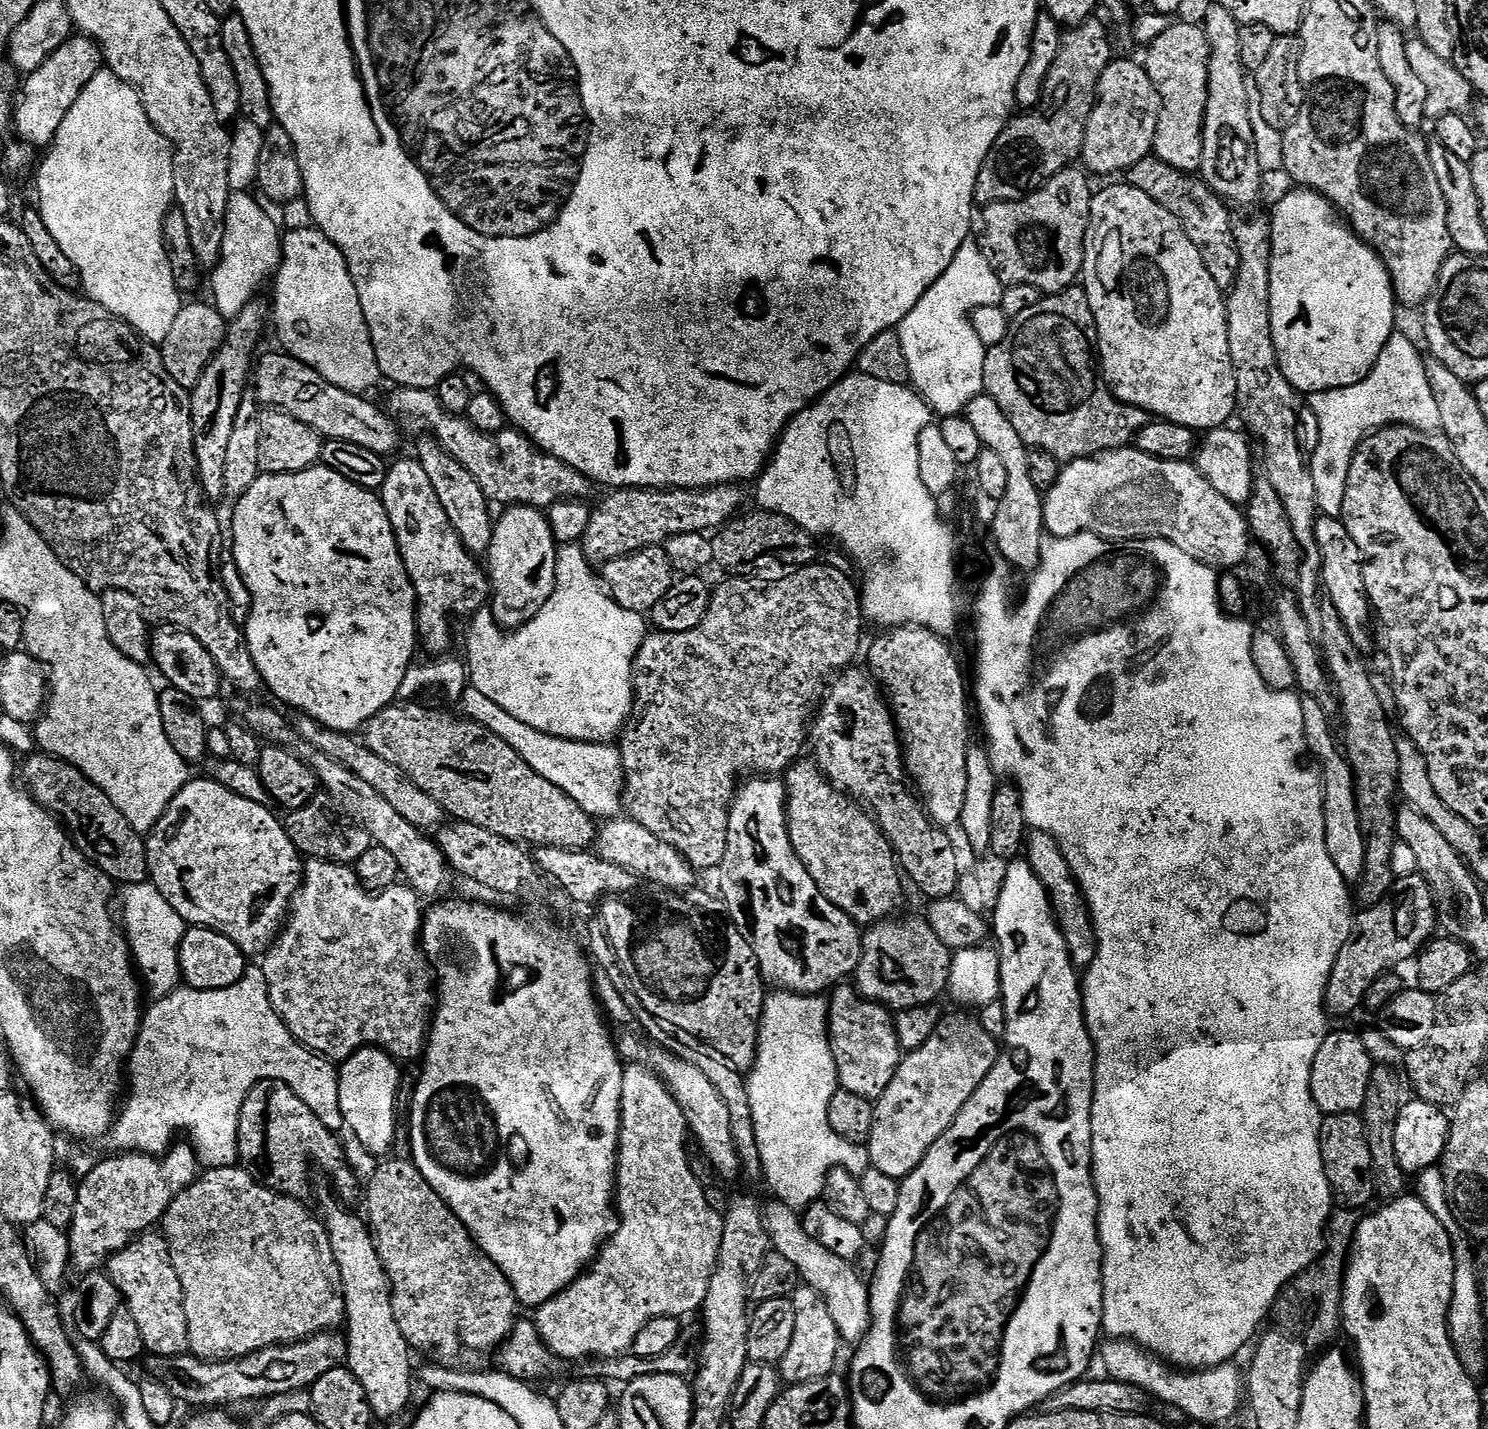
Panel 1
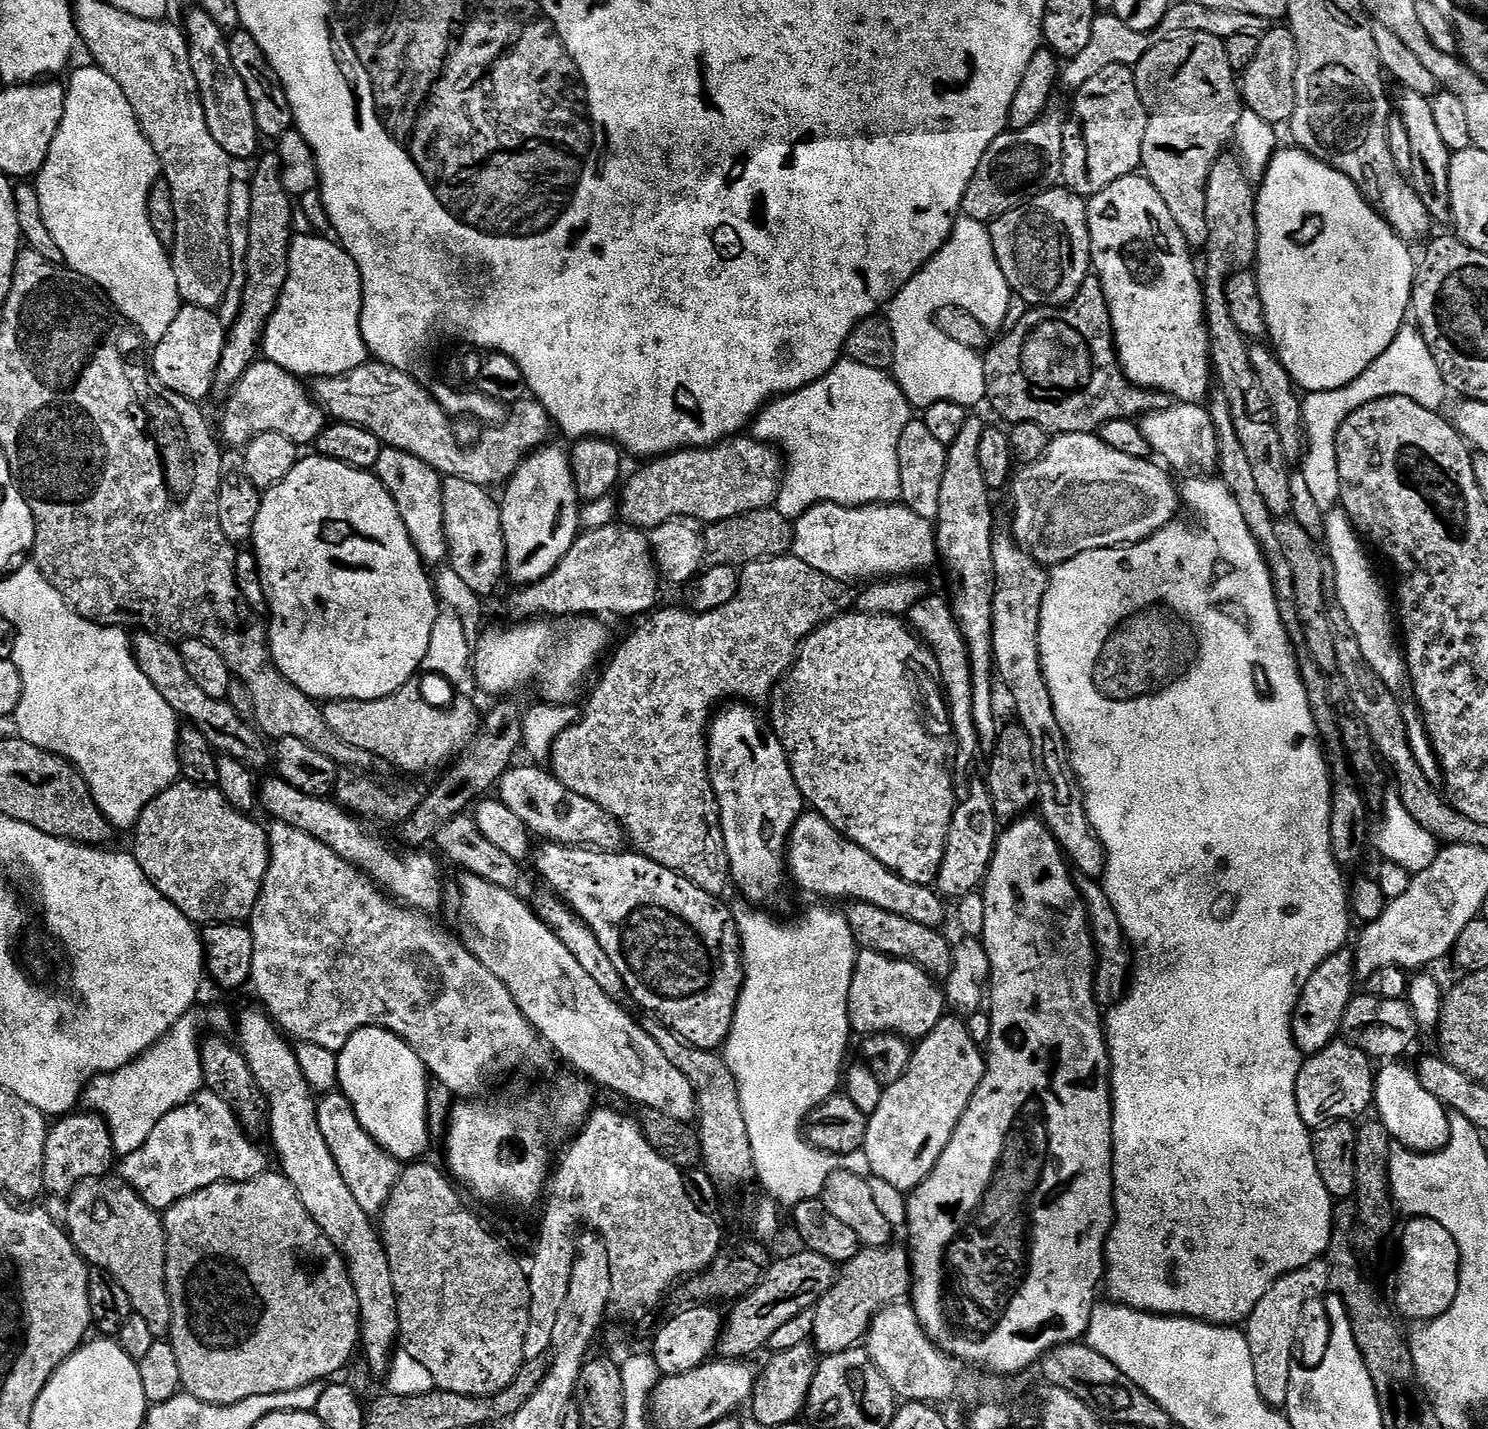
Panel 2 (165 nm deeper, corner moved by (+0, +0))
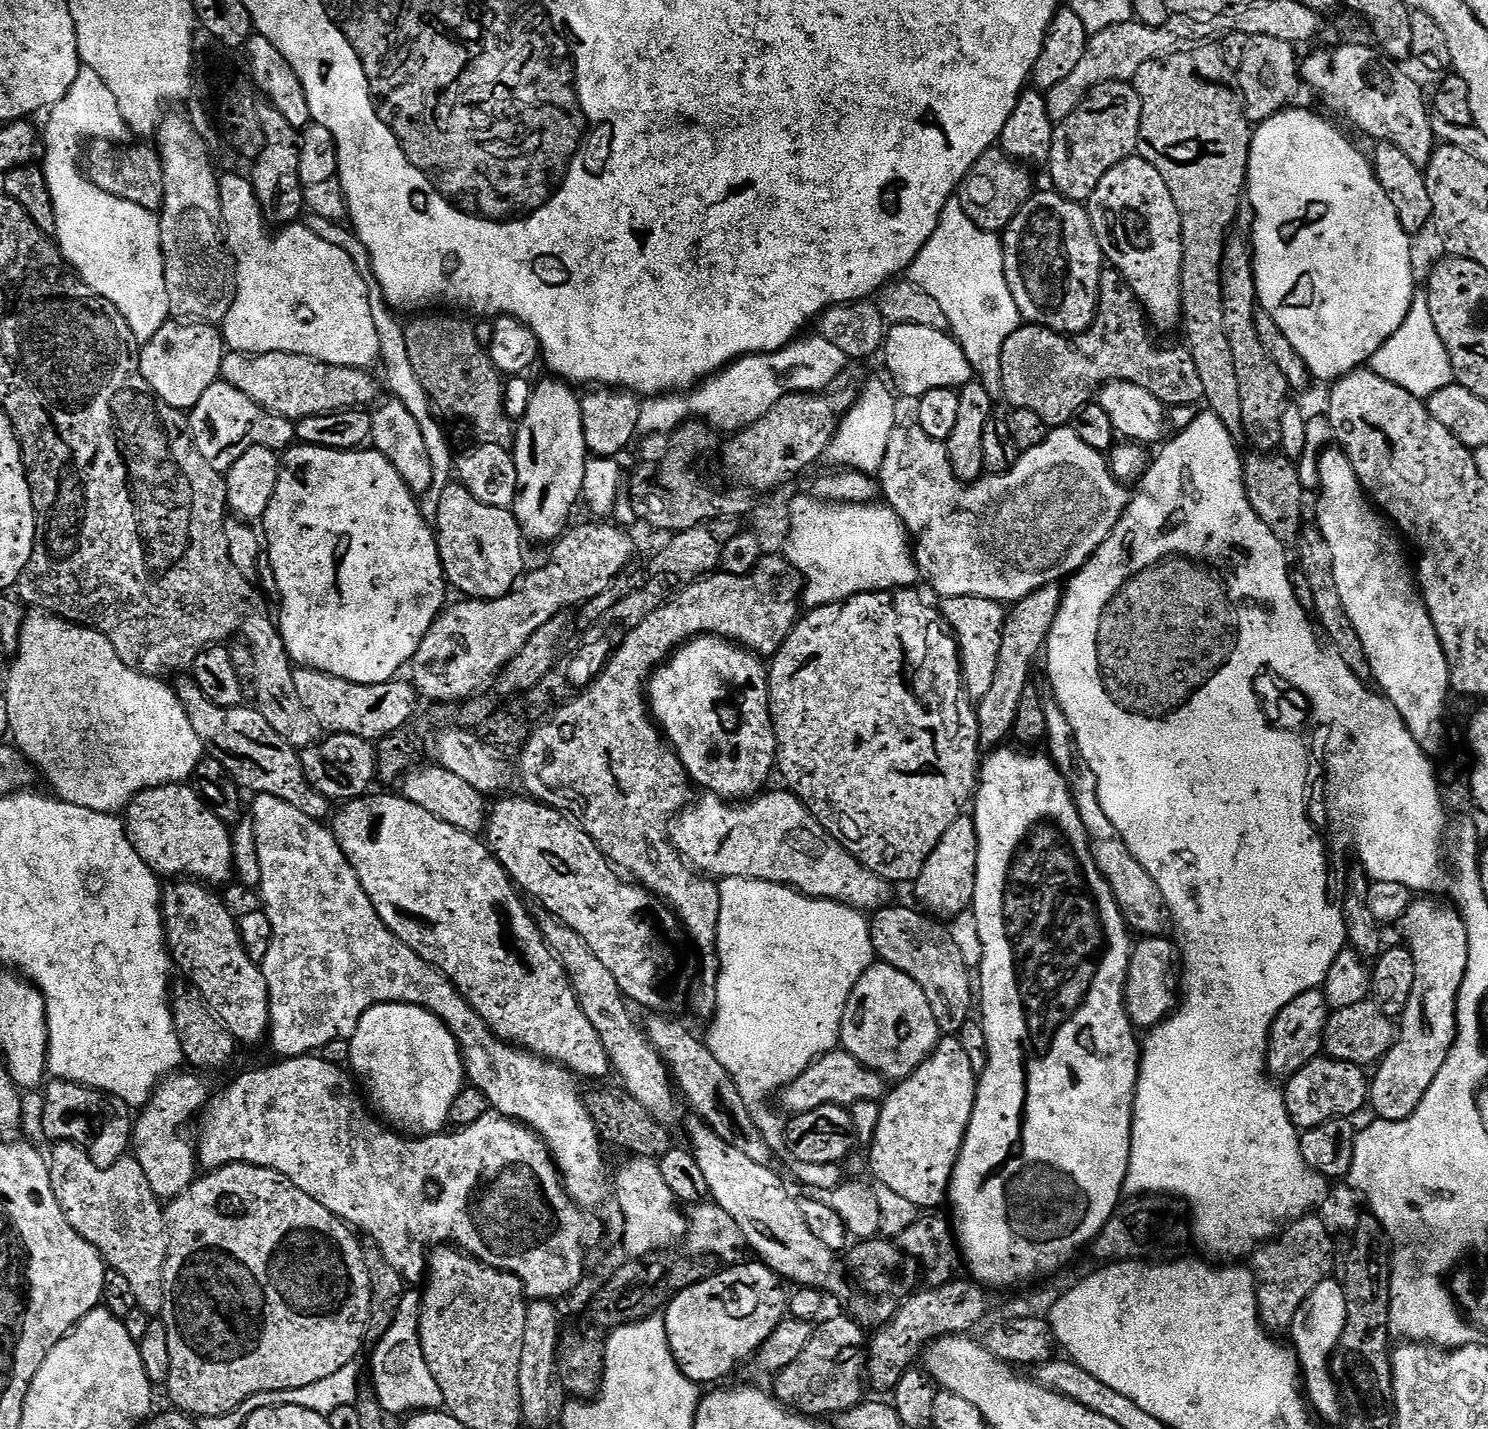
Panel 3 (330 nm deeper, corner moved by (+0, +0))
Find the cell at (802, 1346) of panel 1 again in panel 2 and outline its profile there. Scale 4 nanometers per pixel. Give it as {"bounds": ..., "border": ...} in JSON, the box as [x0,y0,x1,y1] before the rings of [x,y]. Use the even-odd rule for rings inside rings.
{"bounds":[811,1247,912,1356],"border":[[[861,1247],[857,1256],[843,1265],[836,1284],[814,1309],[814,1330],[811,1343],[817,1353],[829,1356],[842,1350],[857,1347],[867,1337],[872,1317],[883,1308],[901,1303],[909,1295],[912,1278],[912,1261],[907,1247]]]}

